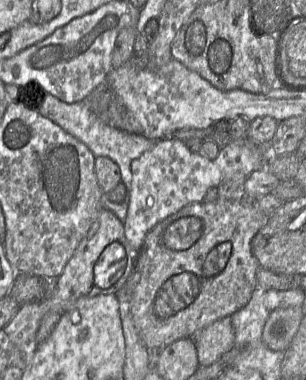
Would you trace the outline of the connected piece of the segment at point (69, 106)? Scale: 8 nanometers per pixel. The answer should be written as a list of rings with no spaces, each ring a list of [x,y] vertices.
[[[34,84],[31,85],[31,90],[27,89],[23,91],[26,91],[23,94],[33,101],[28,101],[28,104],[35,106],[42,116],[48,118],[84,143],[95,157],[103,156],[113,160],[120,168],[121,182],[129,191],[132,182],[132,161],[150,150],[154,146],[155,140],[148,139],[140,134],[131,134],[109,126],[98,119],[84,101],[76,103],[63,102],[47,92],[40,91]]]

